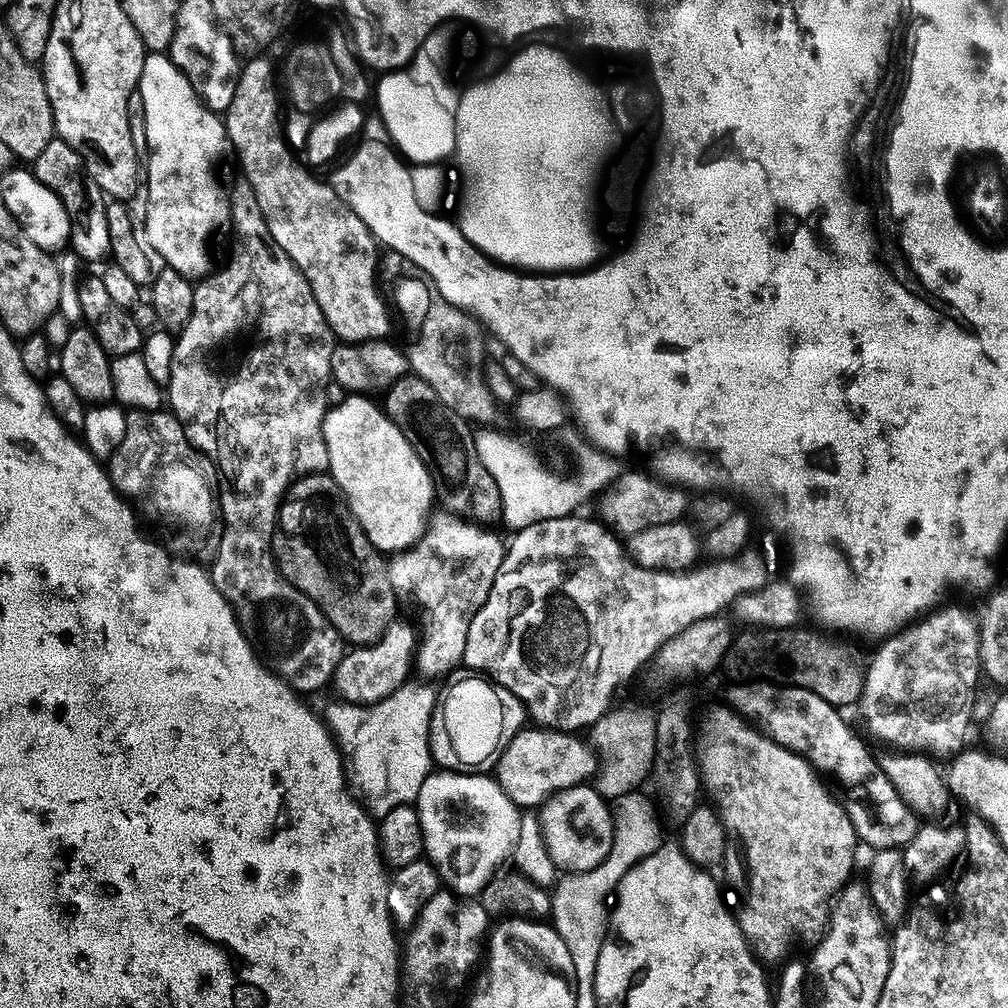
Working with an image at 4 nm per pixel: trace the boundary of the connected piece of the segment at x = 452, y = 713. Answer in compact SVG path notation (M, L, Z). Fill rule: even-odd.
M468 674L465 680L456 680L448 688L448 693L443 693L442 703L438 708L438 724L444 727L444 736L448 739L448 748L452 751L452 756L457 760L459 767L464 770L492 770L495 769L497 762L500 760L501 751L506 743L506 735L504 736L504 704L496 697L497 689L494 687L491 680L480 674Z

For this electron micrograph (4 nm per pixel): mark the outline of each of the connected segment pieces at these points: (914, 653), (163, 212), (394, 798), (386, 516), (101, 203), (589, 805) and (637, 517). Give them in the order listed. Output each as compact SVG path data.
M940 608L937 612L929 611L925 618L917 619L915 622L909 623L899 629L895 634L887 637L883 641L884 644L869 659L866 664L866 675L864 677L864 689L858 701L858 709L864 715L864 720L868 723L868 728L880 740L886 740L890 744L901 744L901 749L908 750L913 746L911 744L925 744L929 748L929 753L947 757L961 749L964 735L968 732L968 703L972 700L972 691L976 688L976 679L982 676L981 662L979 660L979 634L977 632L977 621L974 619L973 613L968 613L964 608Z
M167 54L144 57L138 85L146 122L148 209L142 228L147 243L169 268L189 278L208 275L208 239L229 223L228 197L216 181L216 159L226 148L223 119L208 108Z
M405 682L376 704L352 704L336 698L322 711L346 765L346 779L373 817L384 816L394 806L412 804L422 782L433 771L428 727L434 724L438 692L428 684Z
M348 394L341 404L333 403L324 415L324 441L328 451L327 471L338 482L354 518L362 526L366 538L379 552L395 554L411 549L424 535L430 517L434 511L436 485L432 483L432 474L427 464L414 454L410 442L394 426L383 407L372 400L367 400L364 394Z
M54 138L46 142L46 150L38 154L38 158L31 161L30 171L66 206L66 214L72 223L70 237L71 251L77 253L81 261L100 260L107 257L110 252L110 226L106 226L106 210L108 204L102 189L93 180L88 178L88 172L84 169L84 160L65 140Z
M583 784L560 791L546 800L538 814L547 853L557 869L588 872L596 868L613 844L612 814L607 801L593 785Z
M623 471L603 493L603 496L605 495L602 504L604 510L603 523L609 529L619 533L621 537L627 538L638 534L640 530L646 530L647 527L674 523L689 511L690 496L683 487L665 482L647 471L645 472Z

